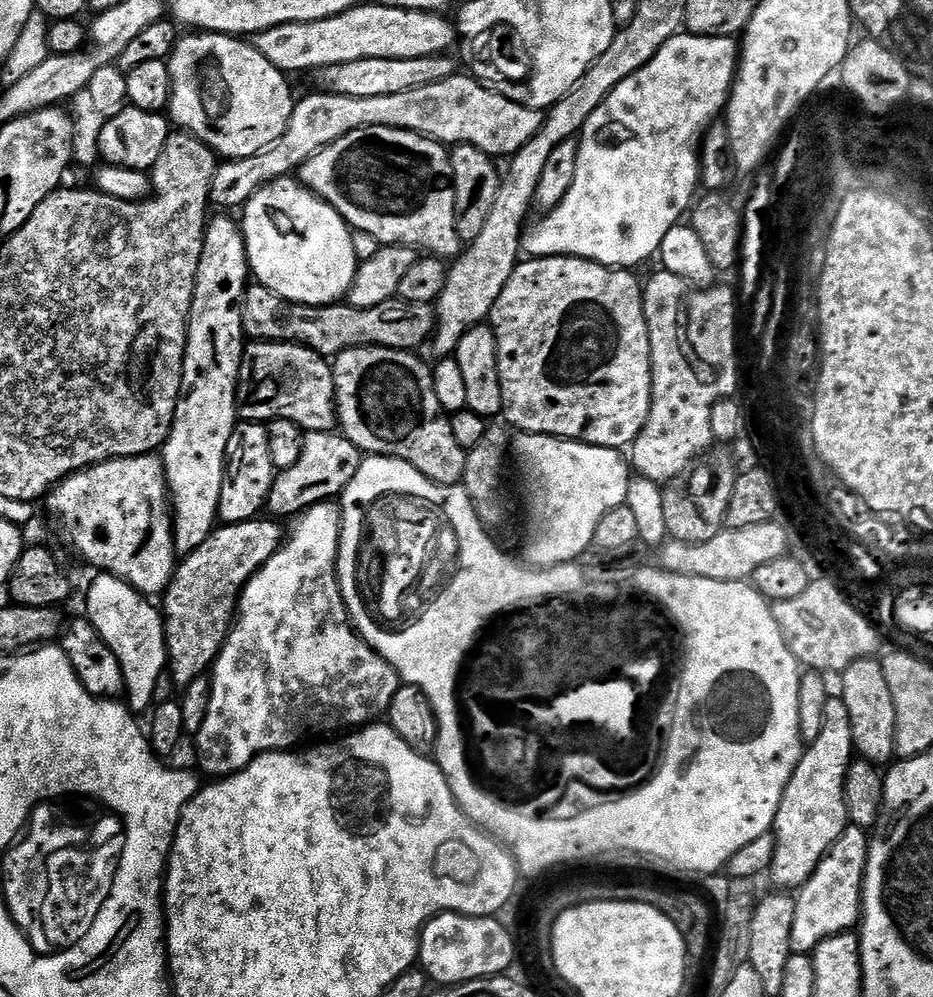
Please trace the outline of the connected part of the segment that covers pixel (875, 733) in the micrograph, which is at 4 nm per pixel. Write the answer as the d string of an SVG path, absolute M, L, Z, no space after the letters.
M879 659L859 660L842 674L839 695L850 710L850 730L854 730L854 752L859 759L877 766L888 766L896 756L896 715L894 698L886 683L883 663Z

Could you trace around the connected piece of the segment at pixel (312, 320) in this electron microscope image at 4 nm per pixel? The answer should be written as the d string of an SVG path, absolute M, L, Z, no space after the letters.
M399 298L390 300L382 306L373 308L353 308L347 302L328 304L325 308L311 308L305 304L292 304L284 306L284 337L280 339L282 344L304 344L312 348L319 356L335 358L341 352L351 348L360 347L384 347L396 348L399 352L420 350L429 343L437 327L437 309L432 304L410 304L407 300Z

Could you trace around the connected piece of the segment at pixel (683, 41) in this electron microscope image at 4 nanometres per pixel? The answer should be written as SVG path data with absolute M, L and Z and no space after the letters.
M681 34L670 38L670 42L666 42L666 46L662 46L662 50L658 50L658 54L654 54L654 58L650 58L650 62L646 62L646 66L642 66L642 70L630 74L630 78L626 78L626 82L620 82L618 86L614 86L614 90L608 95L606 102L602 102L602 106L598 106L598 110L594 110L594 114L590 114L586 126L580 131L578 137L580 156L577 158L577 174L573 188L566 194L565 200L560 205L544 216L545 220L540 220L532 229L531 227L527 229L526 235L523 237L523 251L532 258L576 256L580 260L593 260L595 264L604 264L608 268L621 270L636 270L639 264L646 263L651 256L653 259L659 253L668 231L689 215L690 209L697 199L696 188L701 187L701 145L708 129L719 121L716 120L719 116L721 119L725 115L728 100L732 96L732 86L736 82L740 50L741 45L730 36L704 37Z

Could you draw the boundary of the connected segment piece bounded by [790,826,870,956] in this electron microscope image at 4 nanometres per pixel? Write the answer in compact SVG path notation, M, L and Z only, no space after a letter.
M849 826L830 846L827 856L810 874L810 878L795 893L794 927L790 930L790 946L797 956L807 956L826 938L853 931L862 919L864 907L864 875L868 861L869 833Z

